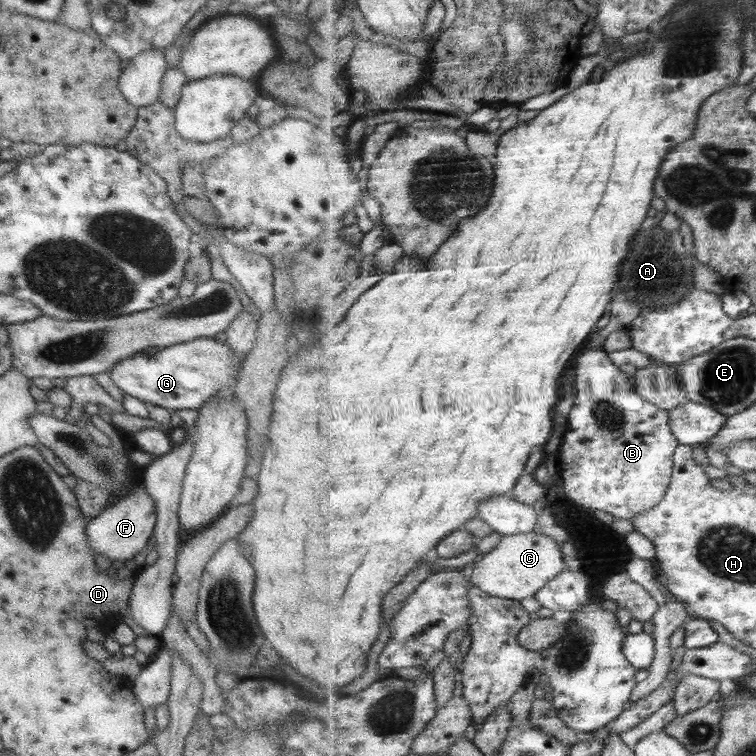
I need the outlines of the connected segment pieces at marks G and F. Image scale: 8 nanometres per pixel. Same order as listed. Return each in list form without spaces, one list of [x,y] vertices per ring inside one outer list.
[[[201,337],[159,348],[151,355],[137,352],[117,362],[107,373],[118,389],[144,403],[149,402],[168,411],[195,410],[207,403],[218,390],[235,383],[242,360],[235,358],[233,353],[225,341]]]
[[[137,482],[127,493],[119,496],[115,504],[101,511],[96,517],[87,519],[85,525],[85,540],[92,553],[101,554],[109,561],[125,562],[133,559],[151,536],[156,510],[154,500],[149,498],[146,489],[141,482]]]

